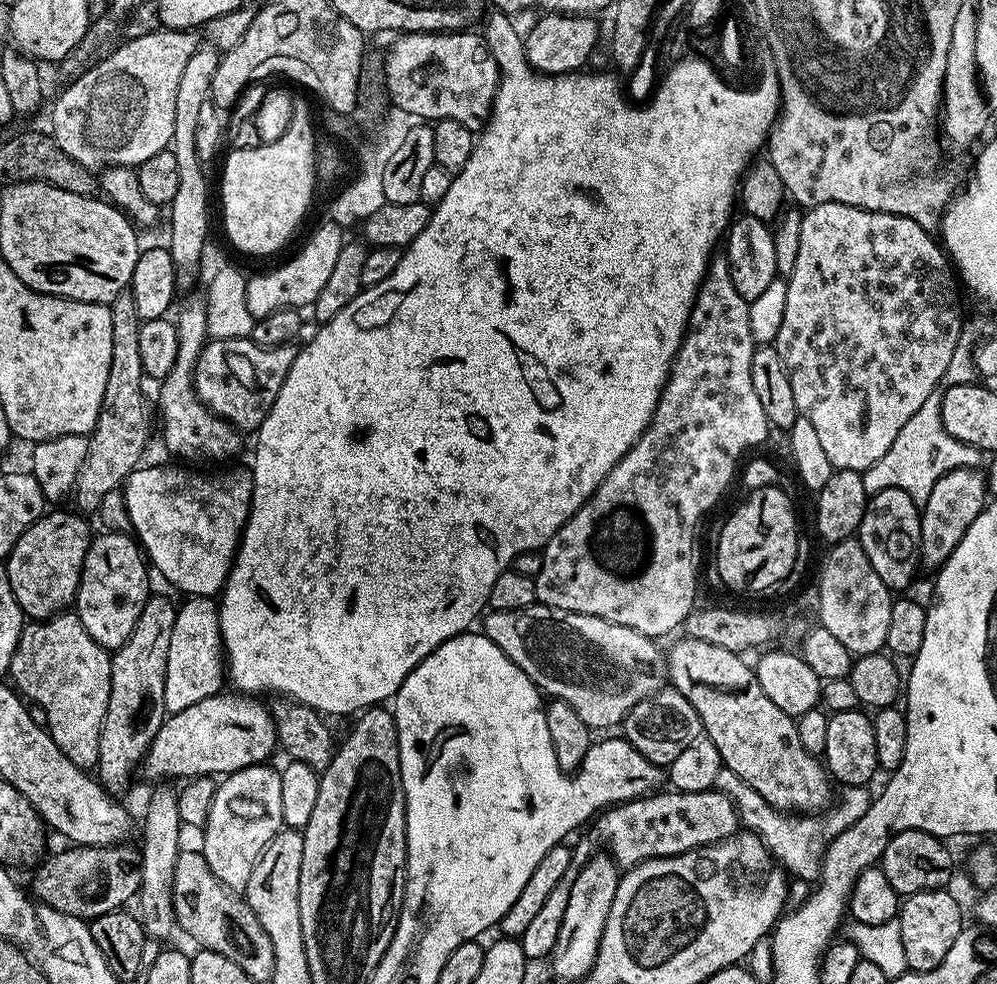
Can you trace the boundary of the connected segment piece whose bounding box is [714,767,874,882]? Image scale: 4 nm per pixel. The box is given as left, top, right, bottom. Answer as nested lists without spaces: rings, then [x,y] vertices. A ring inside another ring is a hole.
[[[723,767],[719,770],[714,788],[726,794],[735,804],[736,814],[740,819],[741,825],[750,832],[755,832],[759,839],[767,846],[767,850],[773,856],[773,859],[784,867],[791,875],[799,880],[809,882],[815,881],[821,875],[821,867],[829,849],[830,842],[842,834],[842,830],[853,826],[862,814],[872,804],[873,793],[864,786],[848,786],[843,789],[844,792],[831,805],[828,820],[816,820],[812,823],[806,816],[795,816],[793,813],[780,812],[778,809],[770,806],[768,802],[753,787],[743,782],[732,770]]]

